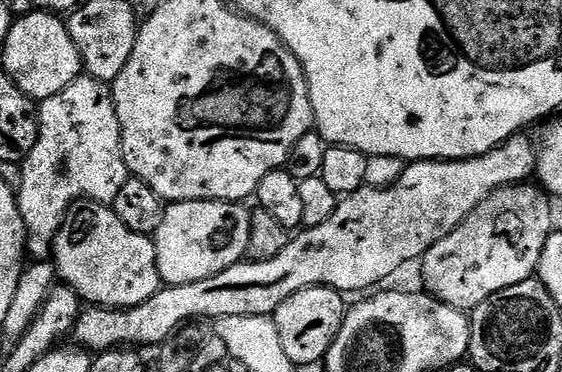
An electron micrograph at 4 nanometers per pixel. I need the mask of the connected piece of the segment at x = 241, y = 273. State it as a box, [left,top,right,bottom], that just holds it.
[72,132,538,352]

